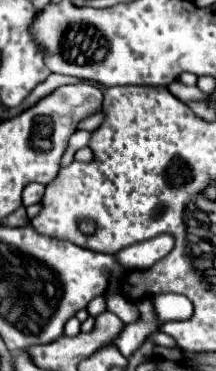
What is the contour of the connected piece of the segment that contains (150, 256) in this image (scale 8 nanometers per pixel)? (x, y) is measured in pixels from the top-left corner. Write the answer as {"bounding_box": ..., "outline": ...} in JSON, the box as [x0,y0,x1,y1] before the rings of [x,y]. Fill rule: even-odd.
{"bounding_box":[116,235,172,269],"outline":[[[158,235],[156,239],[126,247],[124,251],[116,253],[116,259],[120,263],[124,263],[124,267],[132,267],[132,269],[150,269],[154,263],[158,263],[160,259],[164,259],[164,255],[168,255],[172,249],[172,237],[170,235]]]}

